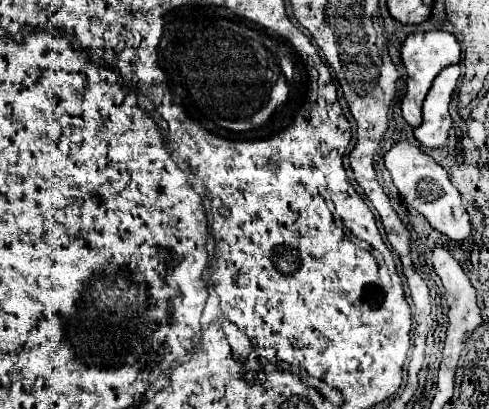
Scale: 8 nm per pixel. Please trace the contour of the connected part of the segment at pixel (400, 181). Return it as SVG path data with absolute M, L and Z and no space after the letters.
M396 143L384 155L384 165L390 171L390 177L394 185L398 187L400 195L404 197L404 201L410 207L414 207L418 213L422 213L434 229L438 229L442 235L456 239L456 241L470 237L470 231L472 231L470 217L466 209L462 207L458 189L450 183L448 173L442 165L438 165L430 155L426 155L412 143Z

